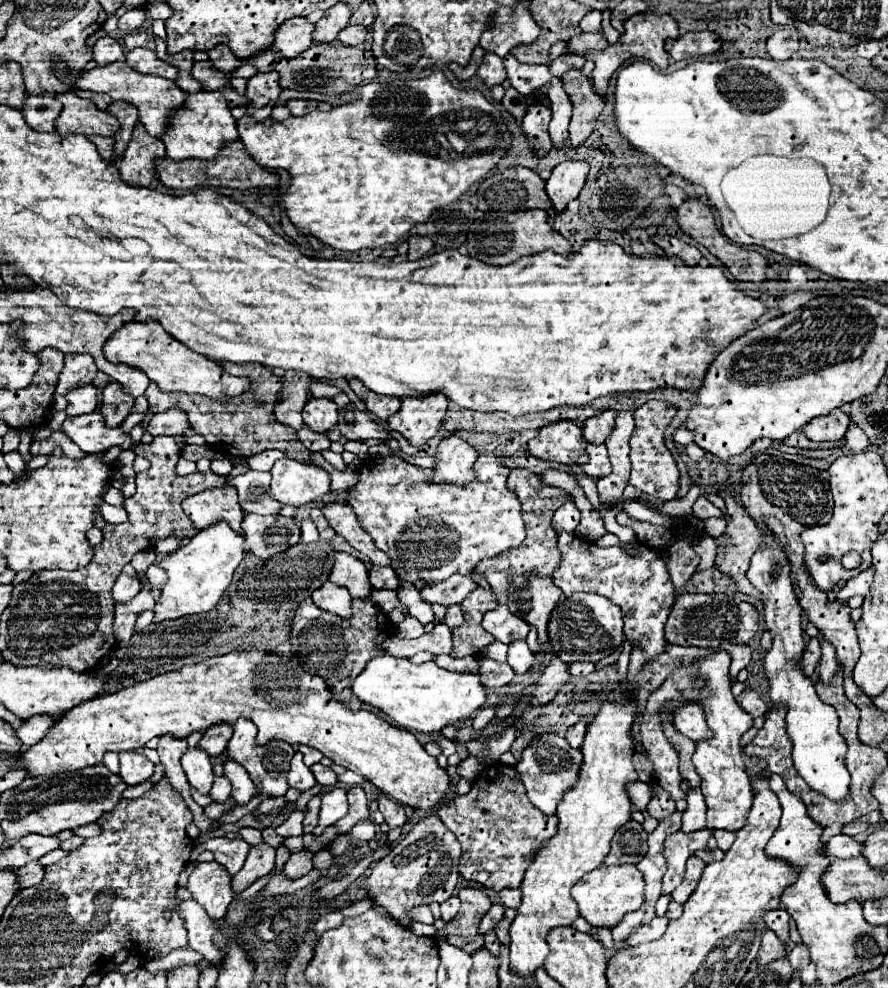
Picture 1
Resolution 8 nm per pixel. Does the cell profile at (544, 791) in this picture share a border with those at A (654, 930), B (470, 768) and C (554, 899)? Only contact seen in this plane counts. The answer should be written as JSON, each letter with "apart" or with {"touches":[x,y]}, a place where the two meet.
{"A":"apart","B":"apart","C":{"touches":[575,781]}}

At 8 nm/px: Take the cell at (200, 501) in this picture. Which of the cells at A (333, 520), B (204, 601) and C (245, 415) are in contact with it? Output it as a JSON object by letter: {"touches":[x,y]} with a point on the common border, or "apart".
{"A":"apart","B":{"touches":[226,523]},"C":"apart"}

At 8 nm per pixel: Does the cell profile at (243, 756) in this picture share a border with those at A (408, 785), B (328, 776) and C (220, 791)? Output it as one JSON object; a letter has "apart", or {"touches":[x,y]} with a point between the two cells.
{"A":{"touches":[256,733]},"B":"apart","C":"apart"}

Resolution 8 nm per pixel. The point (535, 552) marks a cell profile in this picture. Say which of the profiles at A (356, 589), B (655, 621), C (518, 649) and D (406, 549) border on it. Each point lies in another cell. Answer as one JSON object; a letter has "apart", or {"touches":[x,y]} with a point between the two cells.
{"A":"apart","B":{"touches":[560,553]},"C":"apart","D":{"touches":[521,518]}}

